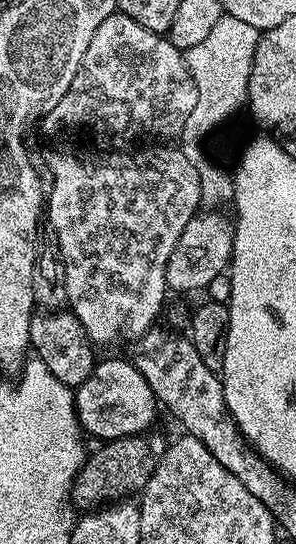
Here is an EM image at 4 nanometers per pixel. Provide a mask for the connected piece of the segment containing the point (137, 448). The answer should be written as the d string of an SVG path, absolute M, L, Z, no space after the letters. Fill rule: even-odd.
M147 431L130 437L116 438L113 441L104 441L99 446L101 449L93 457L91 454L85 460L84 468L76 477L70 498L73 506L80 511L91 511L143 491L146 483L150 483L150 475L154 475L170 444L169 438L166 439L162 434L154 432Z

